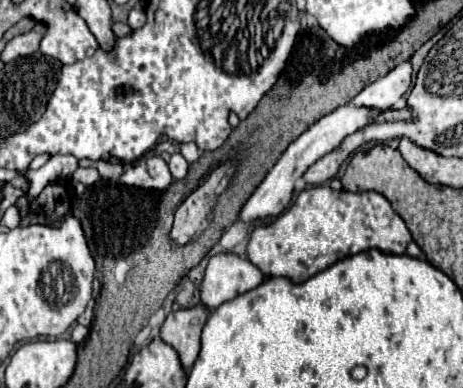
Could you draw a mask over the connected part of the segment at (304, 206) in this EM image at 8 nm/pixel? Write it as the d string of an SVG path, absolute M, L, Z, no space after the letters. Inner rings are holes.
M319 185L301 191L295 203L271 225L253 229L247 259L267 277L287 277L293 283L303 283L333 263L361 251L379 249L381 253L403 255L409 241L409 229L381 193L333 191L329 185Z

